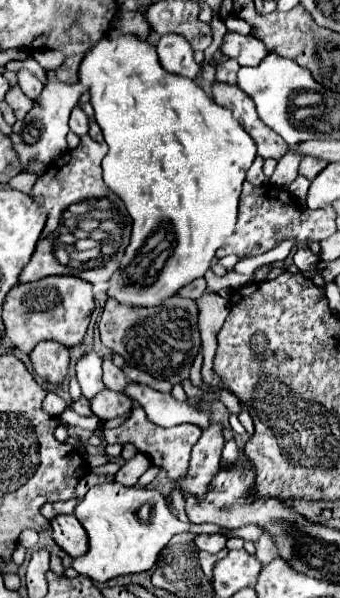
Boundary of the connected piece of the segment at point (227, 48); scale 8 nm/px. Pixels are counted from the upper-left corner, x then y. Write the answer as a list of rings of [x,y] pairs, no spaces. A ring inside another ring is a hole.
[[[228,31],[224,35],[220,51],[226,57],[236,59],[240,65],[258,65],[268,55],[266,45],[260,39],[244,37],[244,35],[234,33],[234,31]]]

